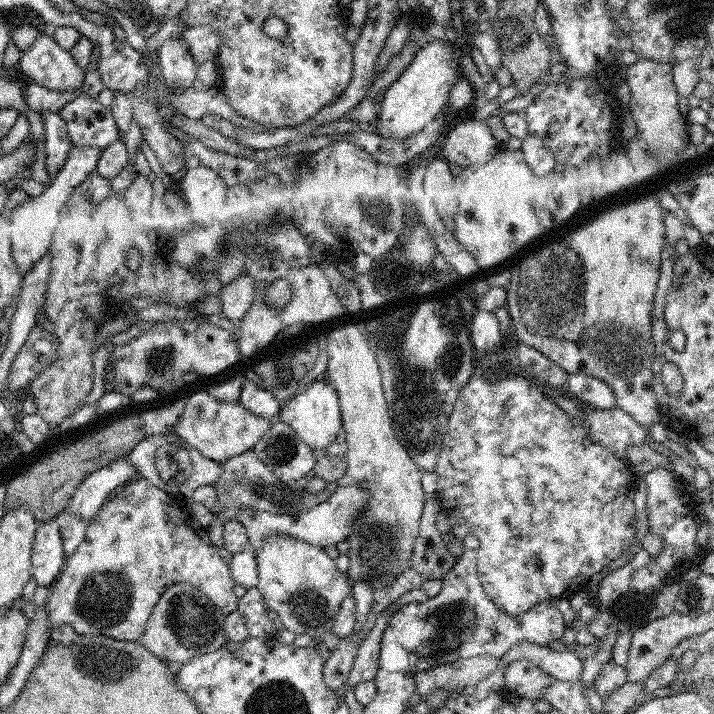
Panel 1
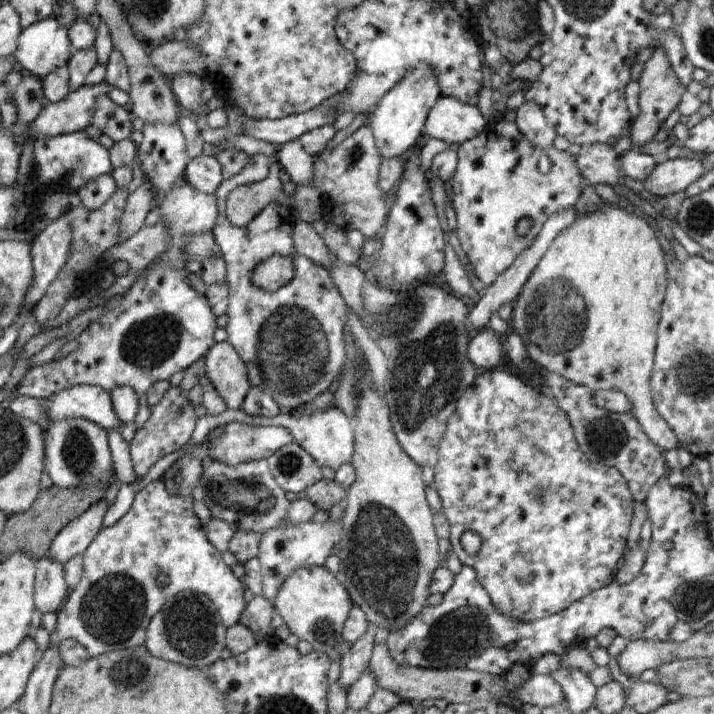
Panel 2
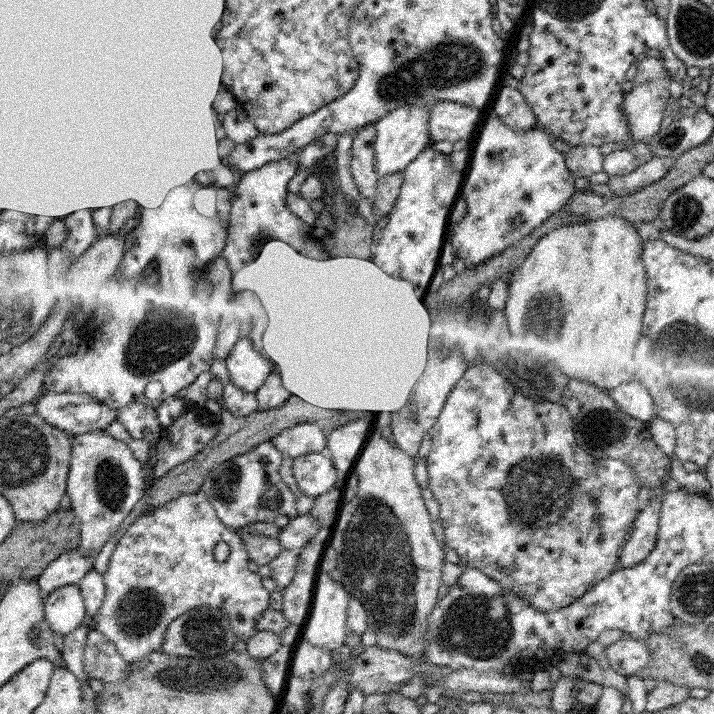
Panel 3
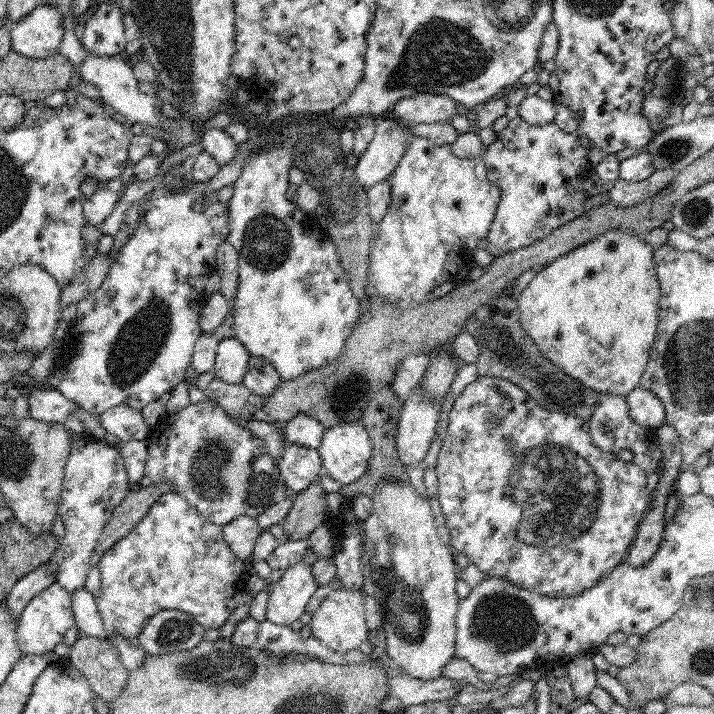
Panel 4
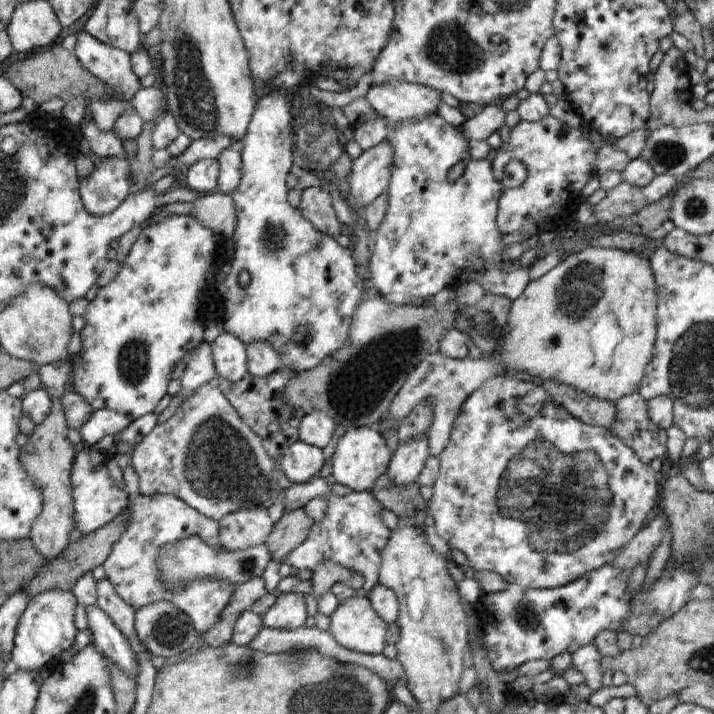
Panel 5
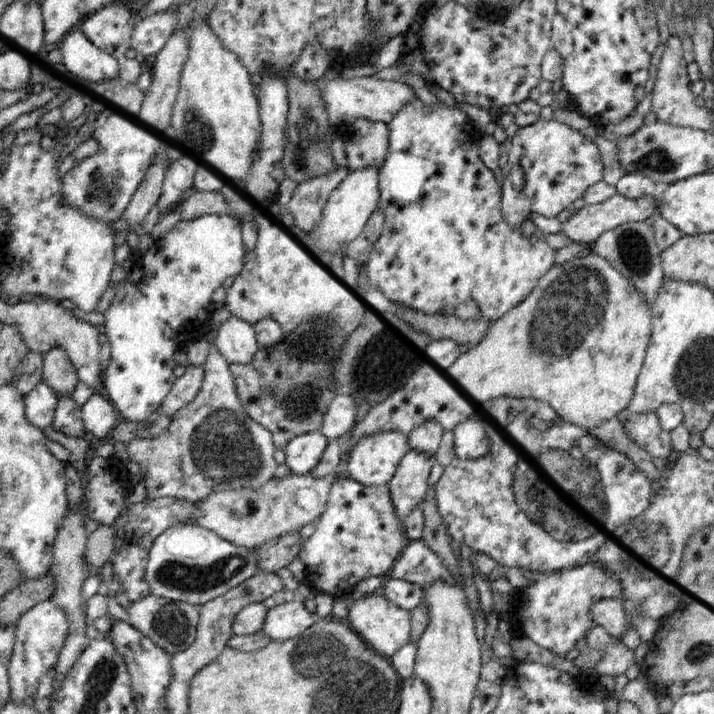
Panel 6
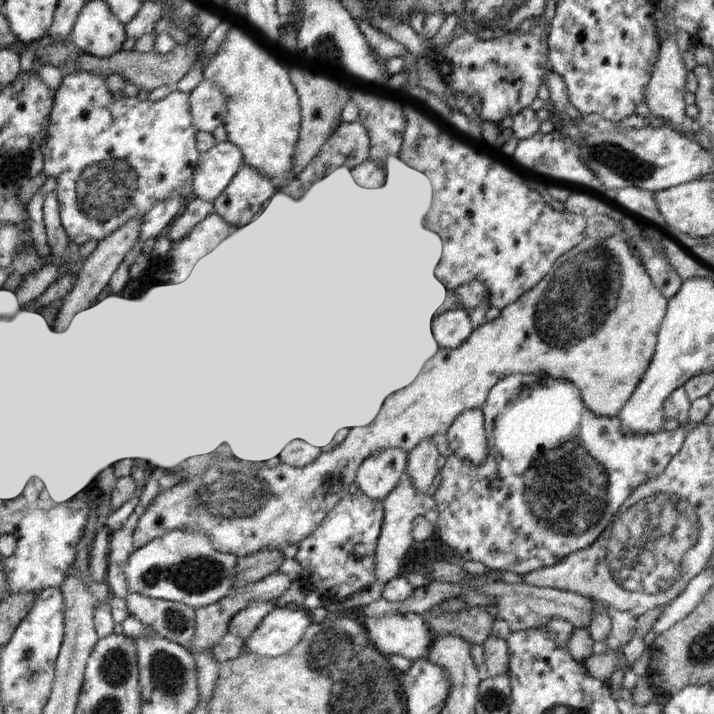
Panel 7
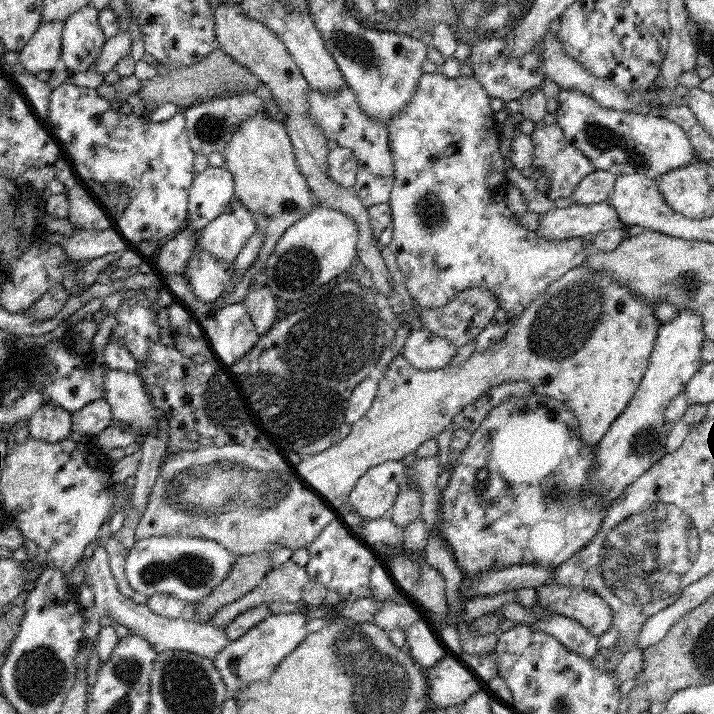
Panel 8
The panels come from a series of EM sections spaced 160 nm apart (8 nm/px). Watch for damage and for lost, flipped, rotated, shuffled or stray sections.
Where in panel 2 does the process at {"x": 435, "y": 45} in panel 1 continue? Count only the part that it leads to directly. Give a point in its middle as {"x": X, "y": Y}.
{"x": 401, "y": 116}

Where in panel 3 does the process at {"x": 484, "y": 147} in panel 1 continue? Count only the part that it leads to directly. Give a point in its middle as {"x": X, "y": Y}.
{"x": 450, "y": 121}

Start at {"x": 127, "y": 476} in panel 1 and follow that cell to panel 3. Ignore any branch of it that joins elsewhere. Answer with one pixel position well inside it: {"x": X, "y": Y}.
{"x": 69, "y": 570}

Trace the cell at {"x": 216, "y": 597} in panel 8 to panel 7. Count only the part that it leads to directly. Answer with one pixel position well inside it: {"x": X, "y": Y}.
{"x": 250, "y": 570}

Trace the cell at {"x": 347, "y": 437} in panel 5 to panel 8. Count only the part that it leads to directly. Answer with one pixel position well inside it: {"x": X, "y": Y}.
{"x": 376, "y": 493}

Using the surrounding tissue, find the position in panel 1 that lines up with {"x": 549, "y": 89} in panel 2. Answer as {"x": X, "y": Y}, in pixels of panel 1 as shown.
{"x": 552, "y": 107}

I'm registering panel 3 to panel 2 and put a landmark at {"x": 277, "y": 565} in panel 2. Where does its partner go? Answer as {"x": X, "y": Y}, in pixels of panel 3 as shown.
{"x": 296, "y": 570}

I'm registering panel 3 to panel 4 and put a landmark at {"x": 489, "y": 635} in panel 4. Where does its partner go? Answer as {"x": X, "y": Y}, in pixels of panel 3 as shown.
{"x": 483, "y": 632}

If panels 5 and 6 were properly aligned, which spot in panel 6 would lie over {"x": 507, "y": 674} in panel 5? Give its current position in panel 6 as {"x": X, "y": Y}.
{"x": 513, "y": 667}

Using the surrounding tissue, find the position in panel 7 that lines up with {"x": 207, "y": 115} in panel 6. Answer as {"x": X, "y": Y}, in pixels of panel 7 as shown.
{"x": 227, "y": 83}

